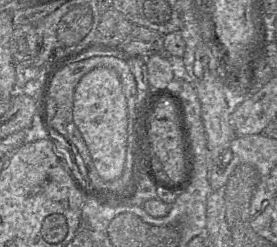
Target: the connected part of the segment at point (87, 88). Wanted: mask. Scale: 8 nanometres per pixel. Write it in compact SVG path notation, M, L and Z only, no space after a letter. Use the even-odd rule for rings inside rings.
M97 67L85 74L74 90L73 120L89 149L94 168L105 181L121 177L128 144L128 106L117 72Z

